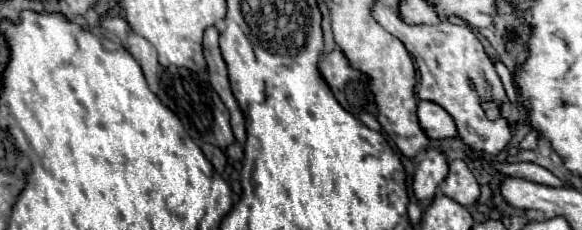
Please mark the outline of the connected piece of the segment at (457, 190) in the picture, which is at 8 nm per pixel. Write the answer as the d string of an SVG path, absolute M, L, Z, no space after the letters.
M455 159L449 163L449 175L439 185L439 189L447 197L451 197L453 201L457 201L465 207L473 205L479 197L479 185L477 185L473 173L469 171L469 167L465 165L465 161L461 161L461 159Z

